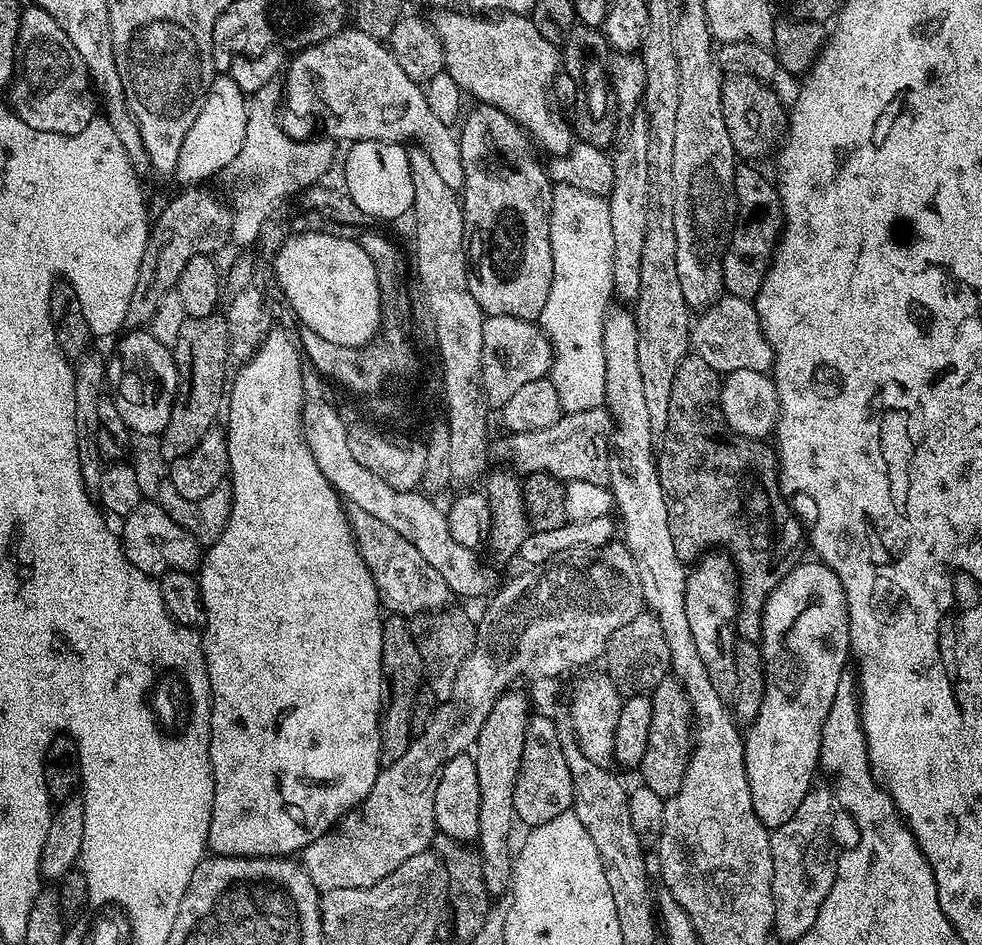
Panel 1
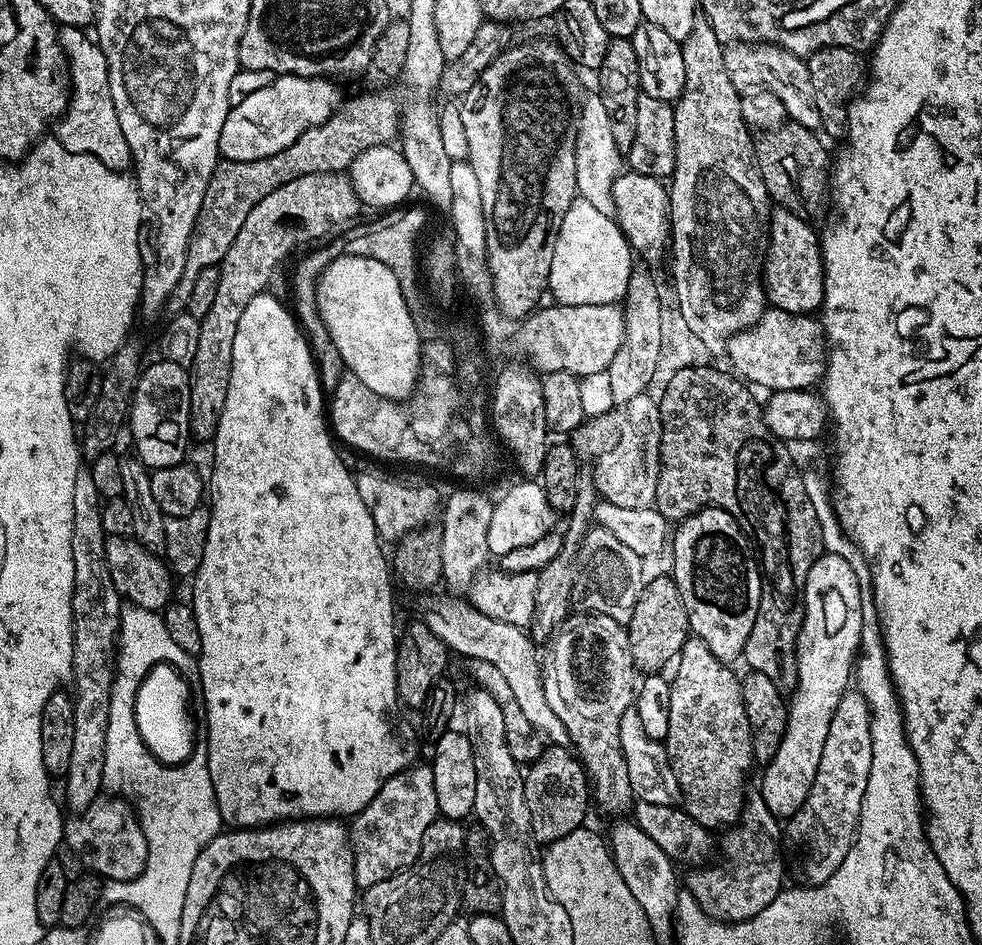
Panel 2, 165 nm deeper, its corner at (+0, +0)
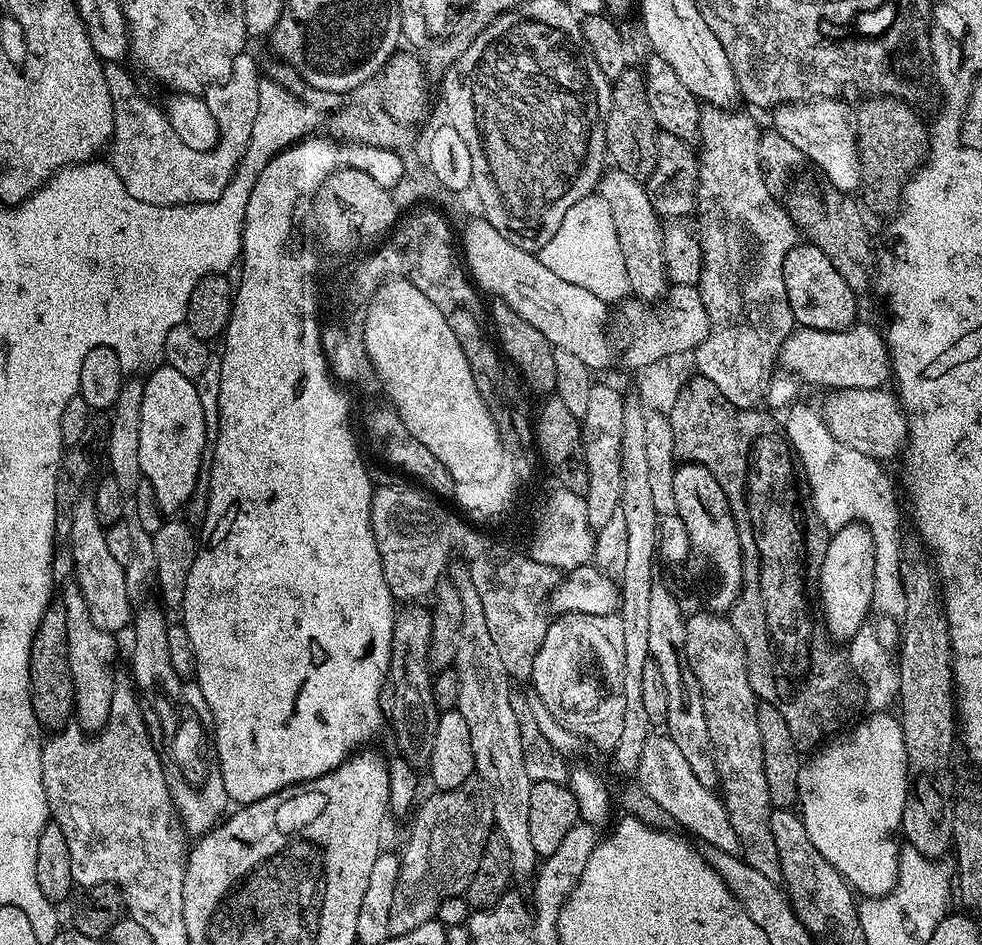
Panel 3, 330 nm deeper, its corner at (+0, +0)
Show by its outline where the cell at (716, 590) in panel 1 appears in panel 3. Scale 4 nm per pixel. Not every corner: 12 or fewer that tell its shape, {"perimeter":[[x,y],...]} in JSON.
{"perimeter":[[681,463],[676,515],[705,605],[731,613],[744,551],[718,478]]}

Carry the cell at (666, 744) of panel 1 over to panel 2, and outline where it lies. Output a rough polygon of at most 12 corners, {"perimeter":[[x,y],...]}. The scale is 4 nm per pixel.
{"perimeter":[[686,640],[666,747],[682,807],[724,830],[752,759],[741,677]]}

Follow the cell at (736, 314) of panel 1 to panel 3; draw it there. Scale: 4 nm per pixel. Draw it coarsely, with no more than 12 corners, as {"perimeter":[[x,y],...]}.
{"perimeter":[[797,327],[778,364],[827,390],[885,387],[885,337]]}

